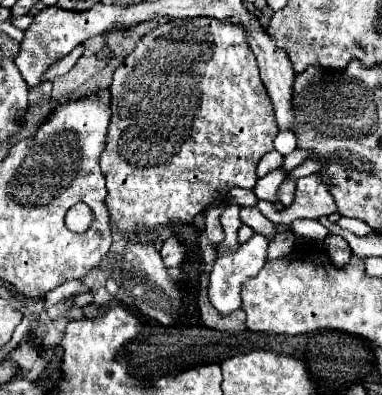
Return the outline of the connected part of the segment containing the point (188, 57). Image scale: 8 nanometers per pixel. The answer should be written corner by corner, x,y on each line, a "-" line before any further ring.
184,18
184,20
170,20
170,22
154,26
148,34
144,34
138,40
132,54
128,54
122,60
122,64
116,68
116,72
112,76
110,94
112,94
112,120
110,120
110,128
108,128
108,142
100,156
100,166
102,166
102,174
106,176
106,188
108,188
106,206
110,210
110,222
112,222
112,228
116,228
122,234
124,232
134,232
134,234
146,232
150,228
168,224
172,220
190,222
210,202
222,202
226,198
226,192
232,186
254,188
254,184
258,180
256,166
258,166
260,158
266,152
274,150
274,138
278,134
278,128
274,122
274,112
272,112
266,88
258,74
256,58
254,58
250,46
246,44
244,30
230,26
228,22
218,22
216,18

